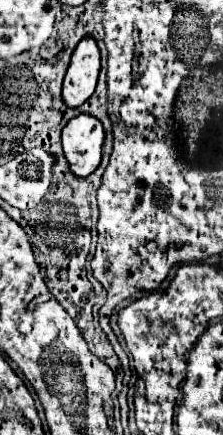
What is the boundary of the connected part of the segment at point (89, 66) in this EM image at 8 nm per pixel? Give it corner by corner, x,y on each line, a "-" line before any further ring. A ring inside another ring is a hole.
85,36
73,56
63,82
63,100
67,106
83,104
97,86
99,76
99,48
91,36

